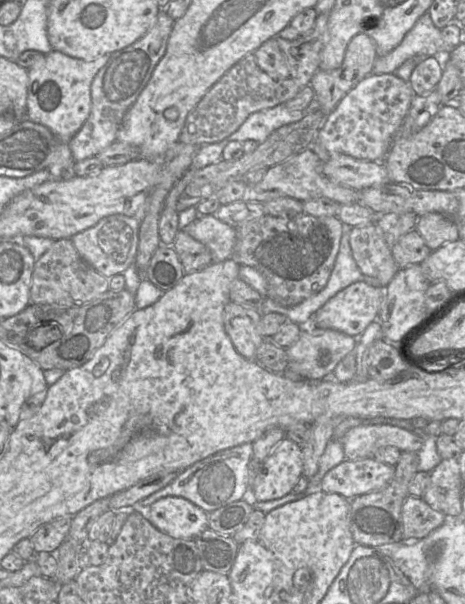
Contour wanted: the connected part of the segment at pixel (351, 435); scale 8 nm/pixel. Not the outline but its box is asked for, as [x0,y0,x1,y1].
[341,424,424,460]

